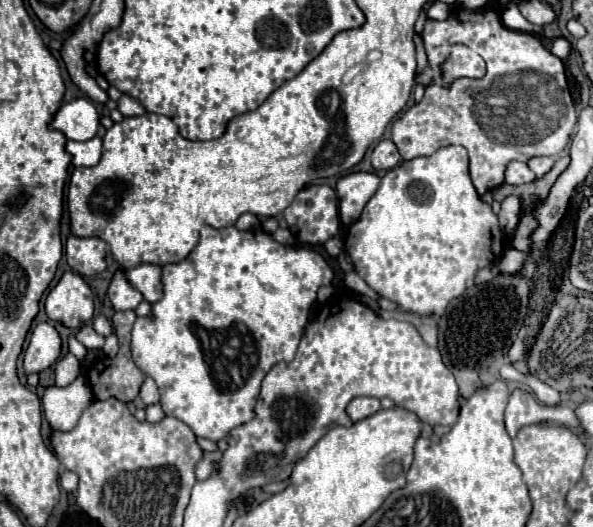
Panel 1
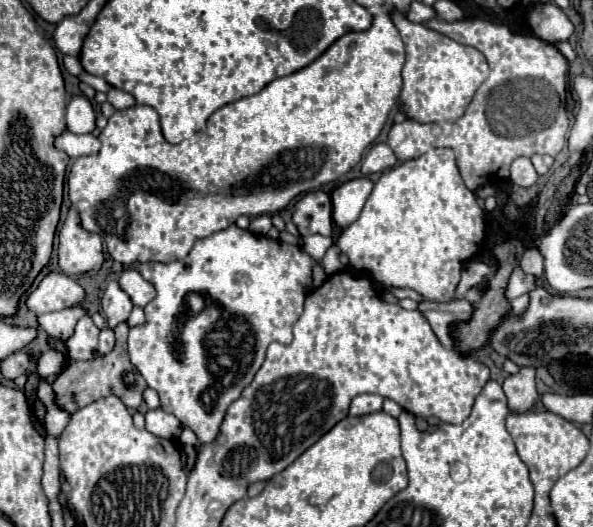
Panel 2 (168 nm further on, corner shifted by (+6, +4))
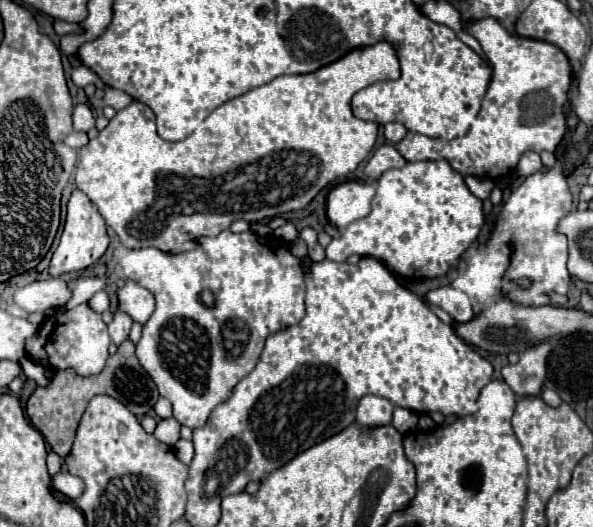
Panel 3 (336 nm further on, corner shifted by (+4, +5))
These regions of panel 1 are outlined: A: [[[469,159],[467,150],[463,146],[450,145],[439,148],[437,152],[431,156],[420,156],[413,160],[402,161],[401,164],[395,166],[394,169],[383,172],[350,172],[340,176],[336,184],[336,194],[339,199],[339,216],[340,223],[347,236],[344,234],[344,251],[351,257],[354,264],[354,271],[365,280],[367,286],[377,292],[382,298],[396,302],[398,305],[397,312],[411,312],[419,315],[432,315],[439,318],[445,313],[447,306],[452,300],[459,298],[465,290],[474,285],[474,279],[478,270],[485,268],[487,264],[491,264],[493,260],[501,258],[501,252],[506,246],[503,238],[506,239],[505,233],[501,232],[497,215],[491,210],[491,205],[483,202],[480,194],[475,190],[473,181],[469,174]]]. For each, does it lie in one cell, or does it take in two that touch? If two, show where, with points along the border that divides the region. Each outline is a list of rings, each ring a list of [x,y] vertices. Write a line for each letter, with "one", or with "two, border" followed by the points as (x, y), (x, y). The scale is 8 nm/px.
A: two, border (381, 174), (378, 187), (366, 202), (360, 215), (345, 228)

